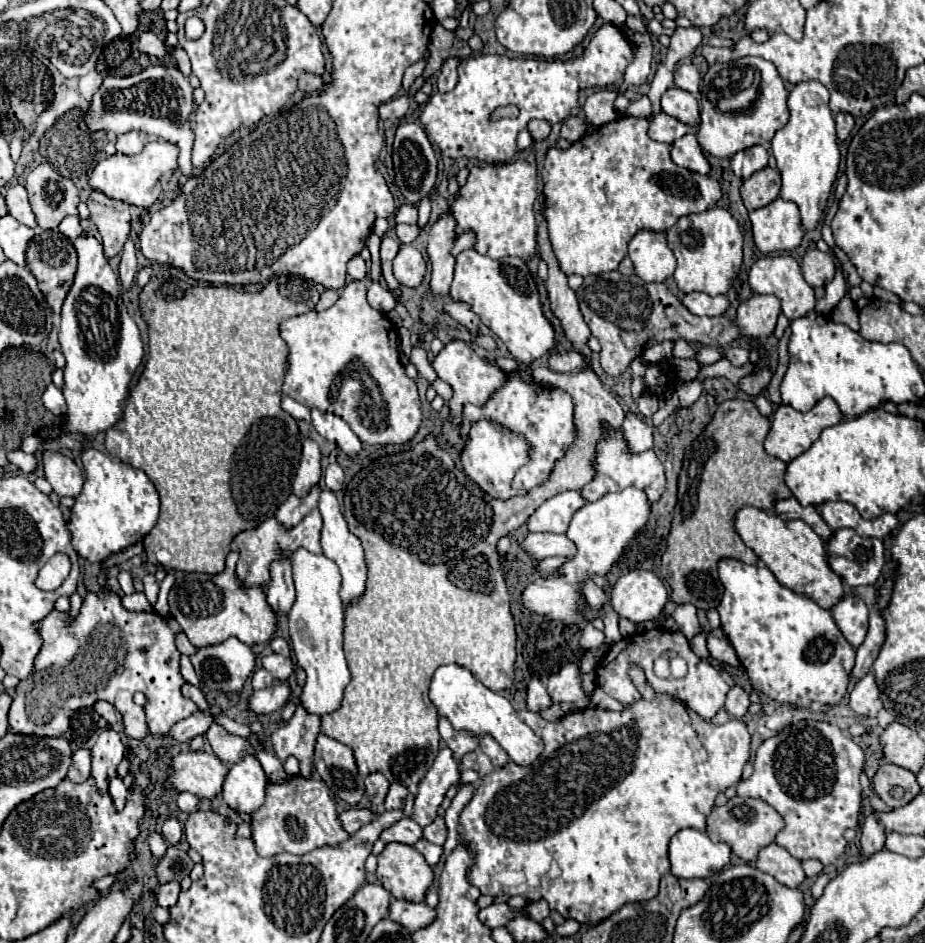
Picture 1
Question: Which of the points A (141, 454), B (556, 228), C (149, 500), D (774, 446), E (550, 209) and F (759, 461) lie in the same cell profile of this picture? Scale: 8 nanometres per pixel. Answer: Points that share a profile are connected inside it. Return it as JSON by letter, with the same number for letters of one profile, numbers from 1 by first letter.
{"A":1,"B":2,"C":3,"D":4,"E":2,"F":5}

